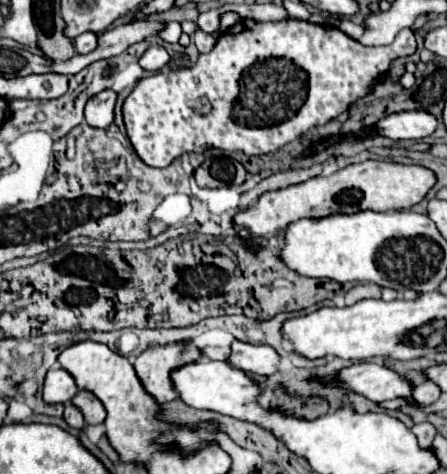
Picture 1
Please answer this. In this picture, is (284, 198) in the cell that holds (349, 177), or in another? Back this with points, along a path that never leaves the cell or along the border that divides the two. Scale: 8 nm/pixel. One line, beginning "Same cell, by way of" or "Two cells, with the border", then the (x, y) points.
Same cell, by way of (316, 192)

